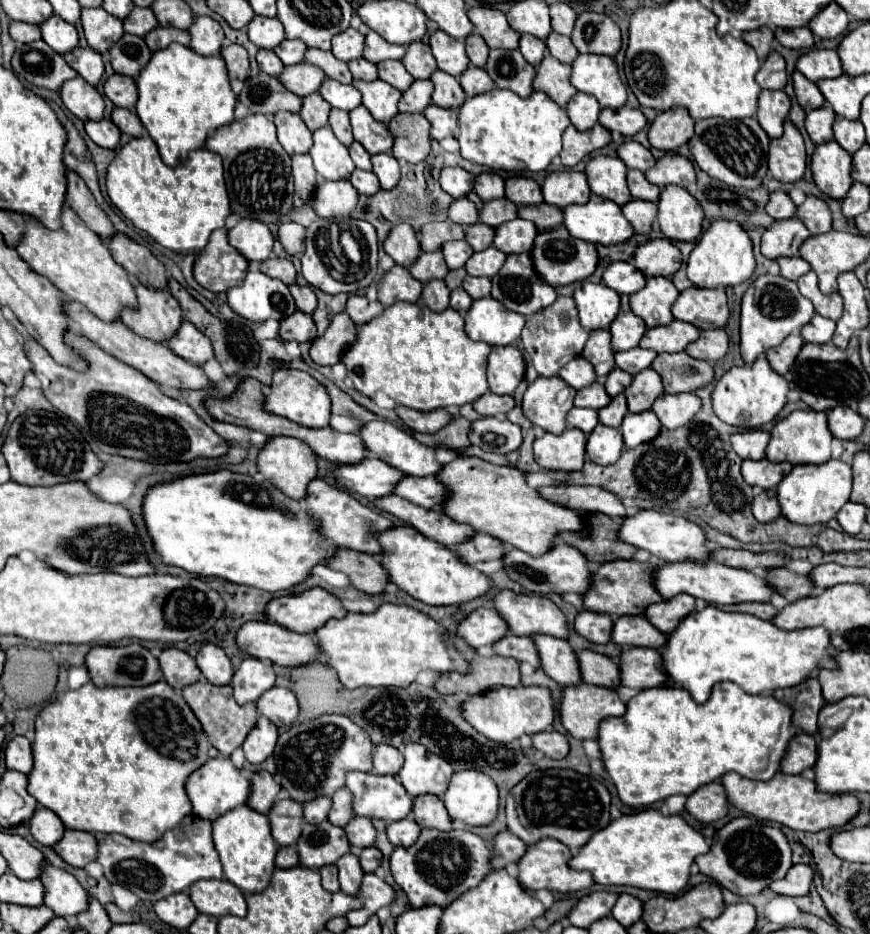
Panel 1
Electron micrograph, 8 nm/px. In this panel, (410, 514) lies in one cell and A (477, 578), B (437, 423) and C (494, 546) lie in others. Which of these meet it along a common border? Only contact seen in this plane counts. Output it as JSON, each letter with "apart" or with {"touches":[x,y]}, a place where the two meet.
{"A":{"touches":[424,535]},"B":"apart","C":{"touches":[464,540]}}

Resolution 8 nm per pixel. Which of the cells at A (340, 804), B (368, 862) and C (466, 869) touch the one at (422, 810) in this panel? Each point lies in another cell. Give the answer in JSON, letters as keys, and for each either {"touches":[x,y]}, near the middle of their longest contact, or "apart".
{"A":"apart","B":"apart","C":{"touches":[437,830]}}

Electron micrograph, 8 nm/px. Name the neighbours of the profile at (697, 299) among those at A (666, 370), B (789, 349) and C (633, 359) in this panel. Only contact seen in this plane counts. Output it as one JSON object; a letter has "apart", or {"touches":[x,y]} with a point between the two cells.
{"A":"apart","B":"apart","C":"apart"}

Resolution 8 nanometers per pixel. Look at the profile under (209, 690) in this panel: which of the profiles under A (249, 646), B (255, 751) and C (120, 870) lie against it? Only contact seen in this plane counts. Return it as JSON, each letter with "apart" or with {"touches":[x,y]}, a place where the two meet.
{"A":"apart","B":{"touches":[251,730]},"C":"apart"}

